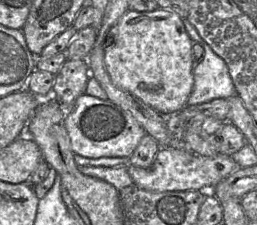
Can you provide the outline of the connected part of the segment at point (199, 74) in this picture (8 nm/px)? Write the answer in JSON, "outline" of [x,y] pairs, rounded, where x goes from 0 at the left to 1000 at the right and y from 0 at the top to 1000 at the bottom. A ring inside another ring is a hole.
{"outline":[[[708,84],[739,173],[790,213],[790,249],[751,302],[751,391],[728,467],[770,467],[829,440],[918,422],[918,396],[875,271],[837,240],[778,164],[751,111]]]}

